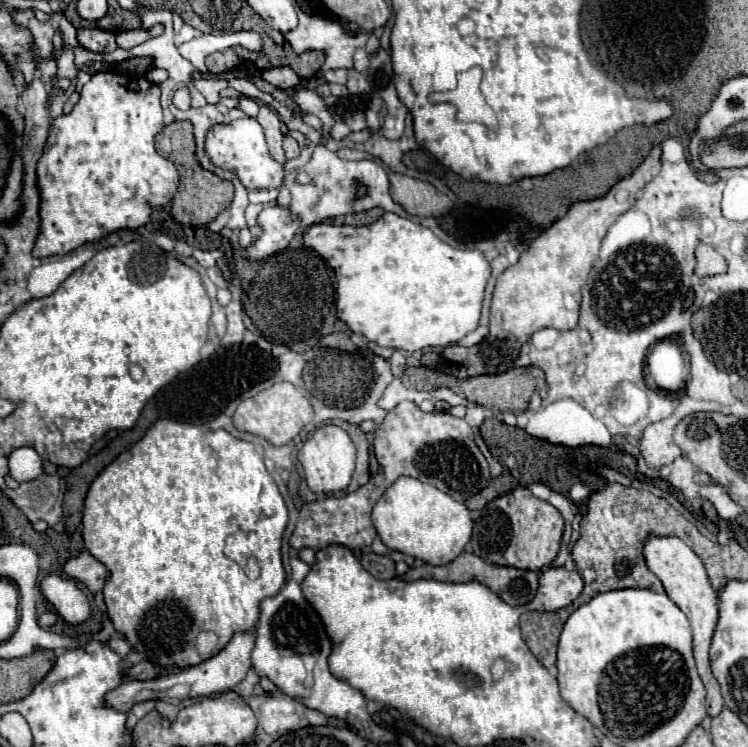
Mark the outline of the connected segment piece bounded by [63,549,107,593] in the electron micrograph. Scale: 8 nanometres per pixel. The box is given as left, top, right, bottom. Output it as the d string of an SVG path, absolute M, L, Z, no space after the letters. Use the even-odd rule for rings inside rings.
M79 551L77 555L69 557L65 561L65 573L77 581L81 581L89 591L99 591L103 589L105 577L107 577L107 569L103 563L99 563L89 551Z

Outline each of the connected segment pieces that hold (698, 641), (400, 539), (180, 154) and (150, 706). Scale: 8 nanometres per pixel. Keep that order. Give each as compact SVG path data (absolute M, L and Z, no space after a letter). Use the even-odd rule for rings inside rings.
M651 537L645 543L643 555L645 555L647 567L661 579L669 599L687 615L687 619L691 623L693 655L695 655L695 661L697 661L697 671L701 675L701 681L707 689L707 713L711 717L717 717L723 709L723 697L721 697L721 691L719 691L719 683L713 677L711 667L709 667L709 647L711 647L713 631L715 631L717 619L719 619L717 591L711 587L711 581L707 577L707 571L701 563L701 559L679 537Z
M411 477L397 479L375 503L373 525L389 549L401 551L429 565L451 563L465 549L473 531L471 511L463 501L455 501L437 487Z
M173 121L157 135L157 149L161 155L171 159L179 169L179 191L173 197L173 217L181 225L207 225L211 223L223 209L227 209L233 201L233 183L217 177L215 173L209 173L203 169L195 157L195 137L193 137L193 125L189 121Z
M145 701L145 703L137 703L131 711L129 711L129 719L127 719L127 727L131 729L143 715L147 715L149 711L155 709L155 701Z

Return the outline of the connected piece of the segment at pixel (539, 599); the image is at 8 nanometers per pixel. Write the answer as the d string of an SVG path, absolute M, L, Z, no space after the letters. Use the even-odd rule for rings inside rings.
M547 567L539 575L539 589L527 609L557 611L571 605L583 591L583 579L577 571Z

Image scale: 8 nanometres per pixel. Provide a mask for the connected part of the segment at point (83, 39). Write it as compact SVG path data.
M79 29L77 41L81 43L81 47L95 53L111 53L117 49L115 33L109 33L103 29Z

